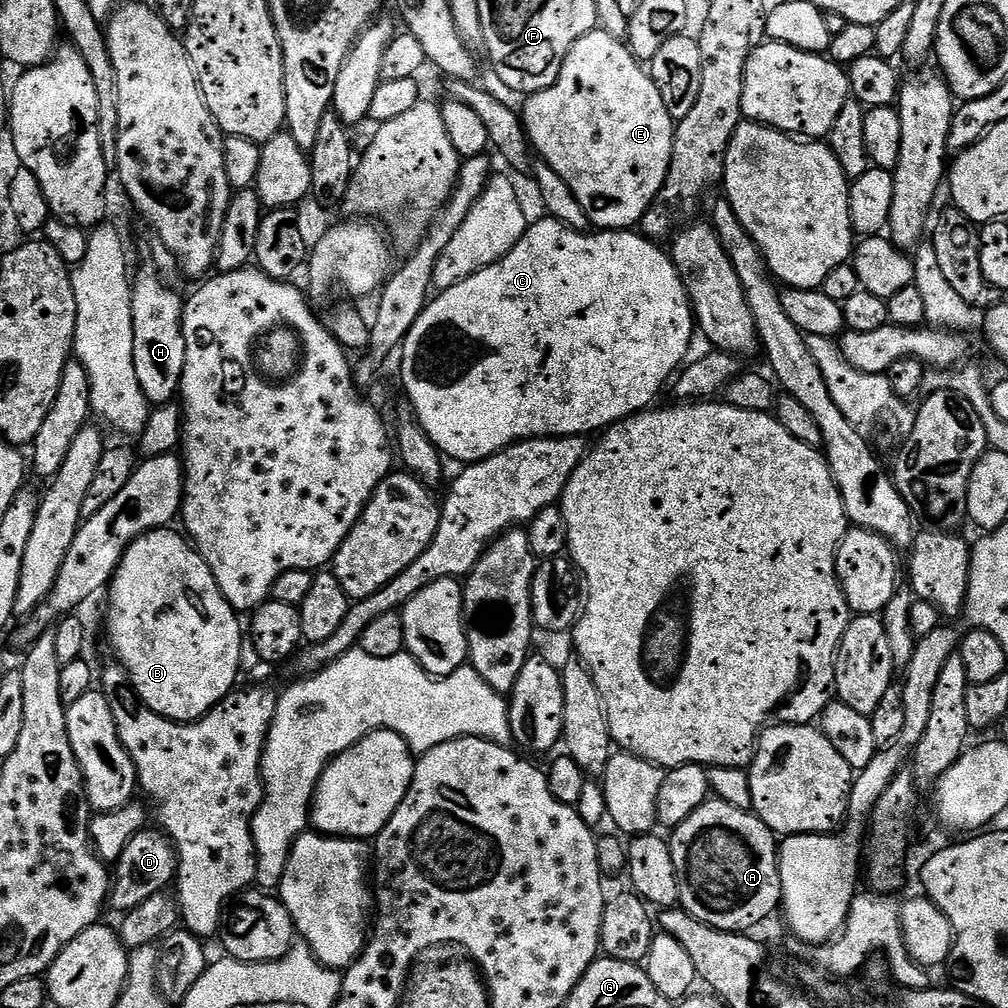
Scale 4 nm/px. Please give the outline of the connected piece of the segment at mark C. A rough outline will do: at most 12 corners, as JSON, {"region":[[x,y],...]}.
{"region":[[529,223],[429,299],[449,461],[655,405],[698,325],[636,230]]}

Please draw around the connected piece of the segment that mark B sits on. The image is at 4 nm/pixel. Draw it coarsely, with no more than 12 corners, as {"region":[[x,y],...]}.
{"region":[[179,531],[124,551],[108,640],[140,702],[202,719],[241,617]]}

